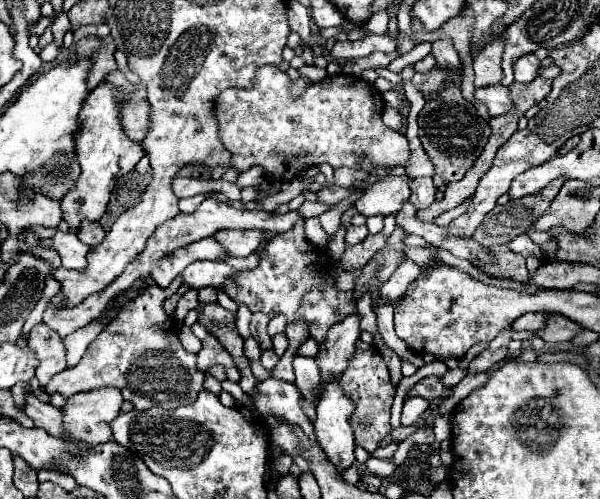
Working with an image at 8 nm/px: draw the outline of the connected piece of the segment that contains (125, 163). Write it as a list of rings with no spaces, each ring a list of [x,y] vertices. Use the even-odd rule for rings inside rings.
[[[101,81],[85,99],[83,111],[79,113],[81,125],[79,125],[79,135],[77,139],[77,155],[79,155],[79,165],[81,165],[81,175],[79,183],[75,185],[75,191],[69,191],[61,199],[61,209],[65,211],[65,221],[69,223],[69,231],[77,231],[83,219],[97,221],[105,209],[107,201],[111,197],[111,189],[115,181],[133,171],[137,161],[143,157],[143,145],[129,139],[123,131],[121,125],[121,109],[123,109],[123,97],[125,93],[115,87],[113,83]]]

